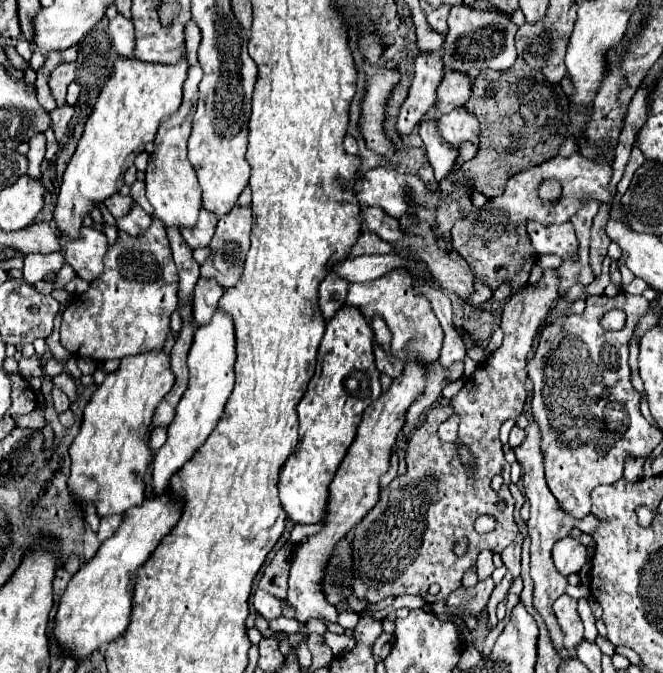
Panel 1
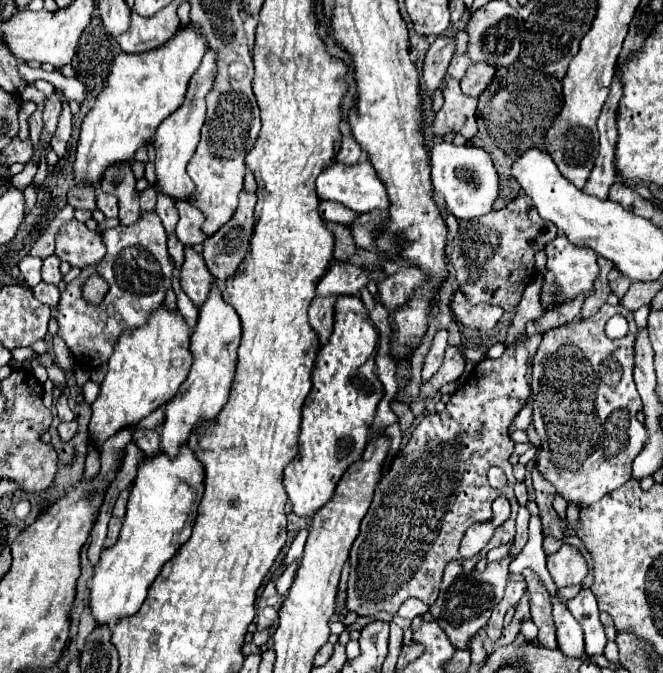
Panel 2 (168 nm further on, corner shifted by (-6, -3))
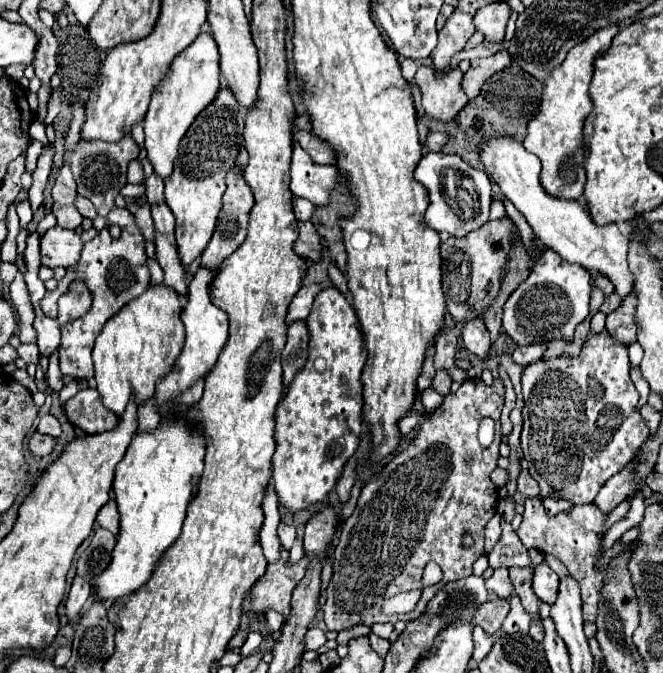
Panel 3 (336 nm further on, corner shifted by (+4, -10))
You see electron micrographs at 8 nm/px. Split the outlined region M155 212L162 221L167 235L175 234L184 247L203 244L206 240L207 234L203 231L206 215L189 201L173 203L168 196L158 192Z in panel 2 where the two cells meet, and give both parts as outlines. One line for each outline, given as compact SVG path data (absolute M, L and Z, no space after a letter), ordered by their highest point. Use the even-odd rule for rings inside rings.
M158 192L155 212L160 218L160 221L162 221L162 225L164 225L167 235L175 234L179 213L172 199Z
M189 201L187 203L175 203L178 209L179 219L176 226L175 236L184 247L193 247L203 244L207 234L203 231L206 215L195 208Z

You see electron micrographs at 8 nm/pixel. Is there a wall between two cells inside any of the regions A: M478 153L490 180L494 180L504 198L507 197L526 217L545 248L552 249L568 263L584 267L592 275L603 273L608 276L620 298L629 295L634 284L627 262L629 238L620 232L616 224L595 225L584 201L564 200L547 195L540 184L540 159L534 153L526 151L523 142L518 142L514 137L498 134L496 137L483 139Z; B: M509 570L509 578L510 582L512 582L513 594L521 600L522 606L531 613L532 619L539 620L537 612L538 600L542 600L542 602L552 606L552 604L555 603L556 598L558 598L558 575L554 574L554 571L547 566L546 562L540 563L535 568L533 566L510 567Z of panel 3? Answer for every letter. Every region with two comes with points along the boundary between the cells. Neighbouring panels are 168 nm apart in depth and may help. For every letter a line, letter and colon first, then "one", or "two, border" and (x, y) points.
A: one
B: two, border (535, 568), (532, 575), (532, 589), (539, 599)

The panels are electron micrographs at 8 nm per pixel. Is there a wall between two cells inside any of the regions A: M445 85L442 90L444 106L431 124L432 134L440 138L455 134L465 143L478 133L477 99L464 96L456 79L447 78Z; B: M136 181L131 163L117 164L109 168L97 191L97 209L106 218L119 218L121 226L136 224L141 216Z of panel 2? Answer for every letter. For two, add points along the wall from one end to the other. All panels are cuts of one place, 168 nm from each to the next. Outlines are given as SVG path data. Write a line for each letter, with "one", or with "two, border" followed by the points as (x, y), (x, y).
A: one
B: two, border (99, 190), (111, 193), (116, 198), (119, 217)

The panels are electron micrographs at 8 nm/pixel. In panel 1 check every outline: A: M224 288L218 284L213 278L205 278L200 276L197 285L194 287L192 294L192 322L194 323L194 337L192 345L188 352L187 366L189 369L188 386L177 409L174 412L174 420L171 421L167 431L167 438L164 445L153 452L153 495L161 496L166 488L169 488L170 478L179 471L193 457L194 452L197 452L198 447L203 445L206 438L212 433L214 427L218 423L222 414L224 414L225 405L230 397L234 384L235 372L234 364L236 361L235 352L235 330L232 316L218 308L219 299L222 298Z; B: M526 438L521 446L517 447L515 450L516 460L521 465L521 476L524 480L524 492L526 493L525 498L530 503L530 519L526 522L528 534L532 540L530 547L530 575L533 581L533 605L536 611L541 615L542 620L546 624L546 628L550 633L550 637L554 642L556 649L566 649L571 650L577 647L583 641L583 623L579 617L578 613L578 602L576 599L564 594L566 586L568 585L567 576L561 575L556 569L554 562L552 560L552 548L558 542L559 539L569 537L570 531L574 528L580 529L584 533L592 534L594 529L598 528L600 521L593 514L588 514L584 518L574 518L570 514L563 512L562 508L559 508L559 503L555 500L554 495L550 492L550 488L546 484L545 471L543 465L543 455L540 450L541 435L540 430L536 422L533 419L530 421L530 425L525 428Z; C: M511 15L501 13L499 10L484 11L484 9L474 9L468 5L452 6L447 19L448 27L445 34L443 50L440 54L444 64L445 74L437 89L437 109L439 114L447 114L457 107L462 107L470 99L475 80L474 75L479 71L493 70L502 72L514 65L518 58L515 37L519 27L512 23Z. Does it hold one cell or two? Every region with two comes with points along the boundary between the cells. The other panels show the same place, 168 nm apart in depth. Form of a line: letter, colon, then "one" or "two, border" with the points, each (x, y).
A: two, border (217, 308), (213, 311), (208, 322), (194, 326)
B: two, border (563, 594), (552, 603), (552, 612), (562, 633), (562, 643), (564, 646)
C: two, border (445, 72), (453, 70), (468, 72), (473, 75)

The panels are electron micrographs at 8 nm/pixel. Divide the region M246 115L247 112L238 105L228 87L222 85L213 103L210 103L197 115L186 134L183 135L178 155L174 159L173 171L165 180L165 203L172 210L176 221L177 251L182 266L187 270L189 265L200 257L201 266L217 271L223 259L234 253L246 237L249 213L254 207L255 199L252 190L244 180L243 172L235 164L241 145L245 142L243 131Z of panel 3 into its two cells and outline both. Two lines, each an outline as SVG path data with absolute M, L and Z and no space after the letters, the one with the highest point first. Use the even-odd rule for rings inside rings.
M222 85L218 96L213 99L208 107L197 115L192 125L183 135L180 142L178 155L174 159L173 171L165 180L164 198L165 203L170 207L176 221L175 241L177 251L182 262L182 266L188 270L188 267L193 261L200 257L208 246L212 234L215 230L215 225L220 214L223 202L223 195L226 191L226 174L230 168L236 163L236 157L240 153L241 145L244 140L243 131L245 129L245 118L247 112L241 108L230 90L225 85Z
M236 164L230 168L230 171L227 171L226 187L227 189L223 195L222 207L212 238L200 256L202 260L201 266L209 267L209 269L213 271L217 271L223 259L226 259L228 255L234 253L234 251L242 245L247 234L249 213L252 211L255 202L252 190L250 190L250 187L246 184L243 172L236 167Z

